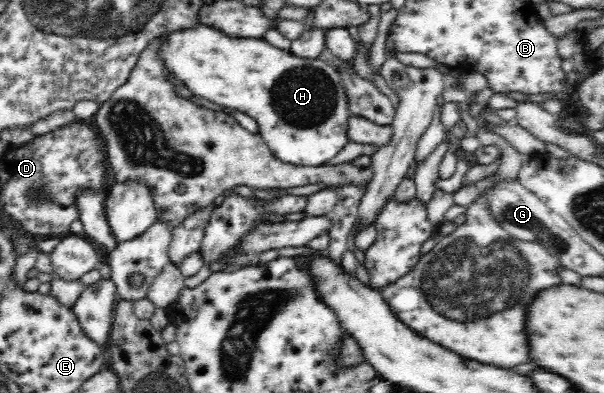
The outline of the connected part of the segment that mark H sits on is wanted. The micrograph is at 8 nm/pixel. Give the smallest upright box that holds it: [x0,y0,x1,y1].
[158,23,351,167]

